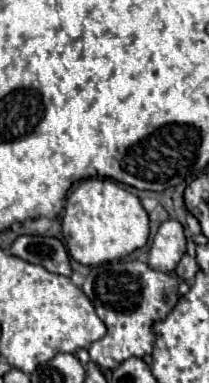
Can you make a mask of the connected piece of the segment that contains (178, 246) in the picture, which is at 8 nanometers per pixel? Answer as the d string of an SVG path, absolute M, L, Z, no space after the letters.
M166 220L160 224L152 248L148 266L160 272L174 272L180 258L186 254L186 236L178 220Z

